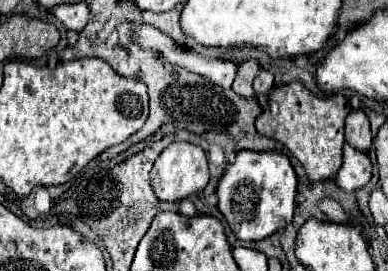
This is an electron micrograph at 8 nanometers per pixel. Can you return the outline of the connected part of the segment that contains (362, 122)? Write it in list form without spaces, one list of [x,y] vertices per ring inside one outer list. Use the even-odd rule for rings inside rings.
[[[352,109],[346,115],[344,133],[346,133],[348,143],[358,147],[360,151],[368,151],[368,147],[372,145],[372,135],[370,135],[370,121],[364,109]]]

